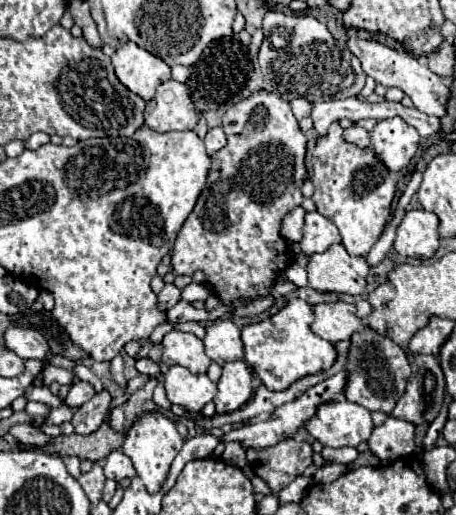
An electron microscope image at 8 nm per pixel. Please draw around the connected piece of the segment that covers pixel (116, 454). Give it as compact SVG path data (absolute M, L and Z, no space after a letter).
M113 450L113 454L107 456L107 462L105 462L105 476L107 478L115 478L117 482L123 480L123 478L133 478L135 476L135 470L133 470L133 462L129 456L125 456L121 450Z

